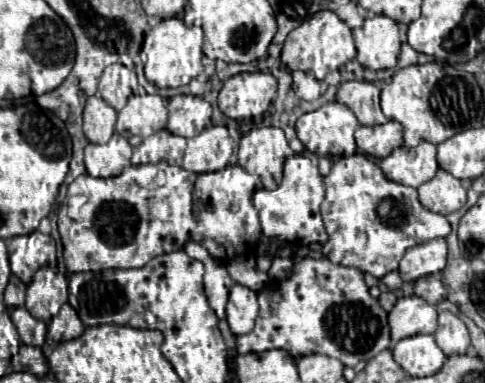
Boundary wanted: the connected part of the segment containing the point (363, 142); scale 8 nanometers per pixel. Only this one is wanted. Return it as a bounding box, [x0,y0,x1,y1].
[356,120,402,158]

